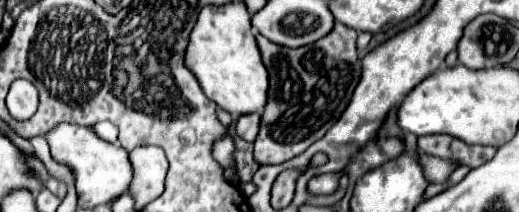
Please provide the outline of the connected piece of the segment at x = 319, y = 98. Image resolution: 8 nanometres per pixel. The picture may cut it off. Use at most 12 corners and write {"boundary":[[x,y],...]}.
{"boundary":[[339,22],[301,48],[257,34],[269,72],[261,166],[321,140],[361,76]]}

